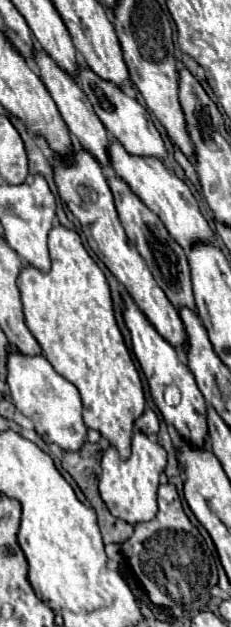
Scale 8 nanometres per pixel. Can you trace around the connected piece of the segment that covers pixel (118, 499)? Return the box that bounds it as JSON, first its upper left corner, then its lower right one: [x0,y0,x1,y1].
[99,431,167,525]

